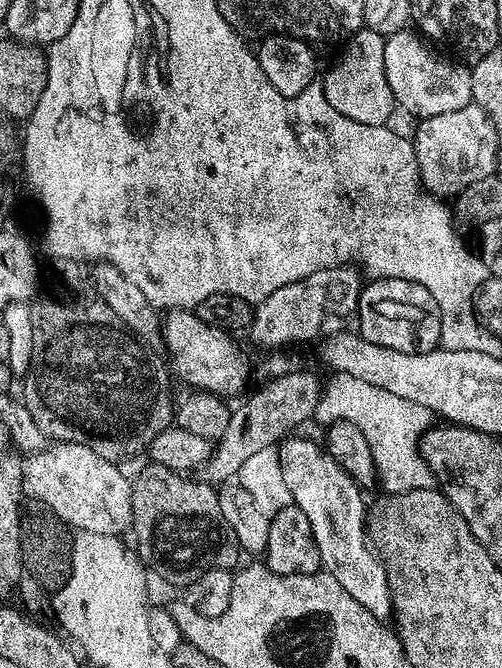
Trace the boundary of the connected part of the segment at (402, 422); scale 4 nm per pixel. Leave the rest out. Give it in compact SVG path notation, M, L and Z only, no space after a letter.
M339 374L331 377L326 391L316 407L315 419L323 422L333 418L349 420L362 430L368 443L375 475L384 483L383 491L409 492L415 488L430 488L434 484L434 473L421 452L422 437L433 427L434 413L429 408L418 406L409 400L398 398L398 394L377 392L370 382Z

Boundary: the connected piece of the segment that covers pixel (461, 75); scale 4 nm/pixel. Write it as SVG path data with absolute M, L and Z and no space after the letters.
M403 30L387 37L384 41L386 50L386 76L394 94L397 105L408 112L413 112L416 118L425 116L438 116L462 110L466 105L473 103L472 87L470 86L471 71L463 63L451 64L440 56L435 56L411 30Z

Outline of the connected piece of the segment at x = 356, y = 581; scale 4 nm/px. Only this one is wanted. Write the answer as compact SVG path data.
M289 441L288 449L282 452L284 477L293 503L310 518L310 530L314 530L323 571L334 577L354 602L362 602L370 614L387 617L391 611L388 579L383 565L366 543L366 500L364 504L360 497L361 485L322 450L319 443L294 441Z

